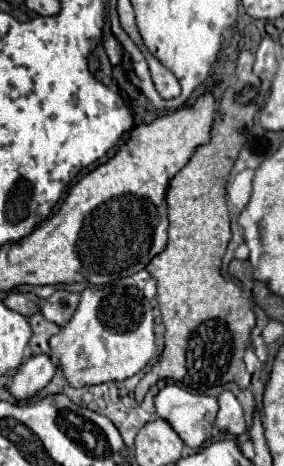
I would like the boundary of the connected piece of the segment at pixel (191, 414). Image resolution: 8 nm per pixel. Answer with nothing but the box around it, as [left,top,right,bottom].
[154,383,218,448]

